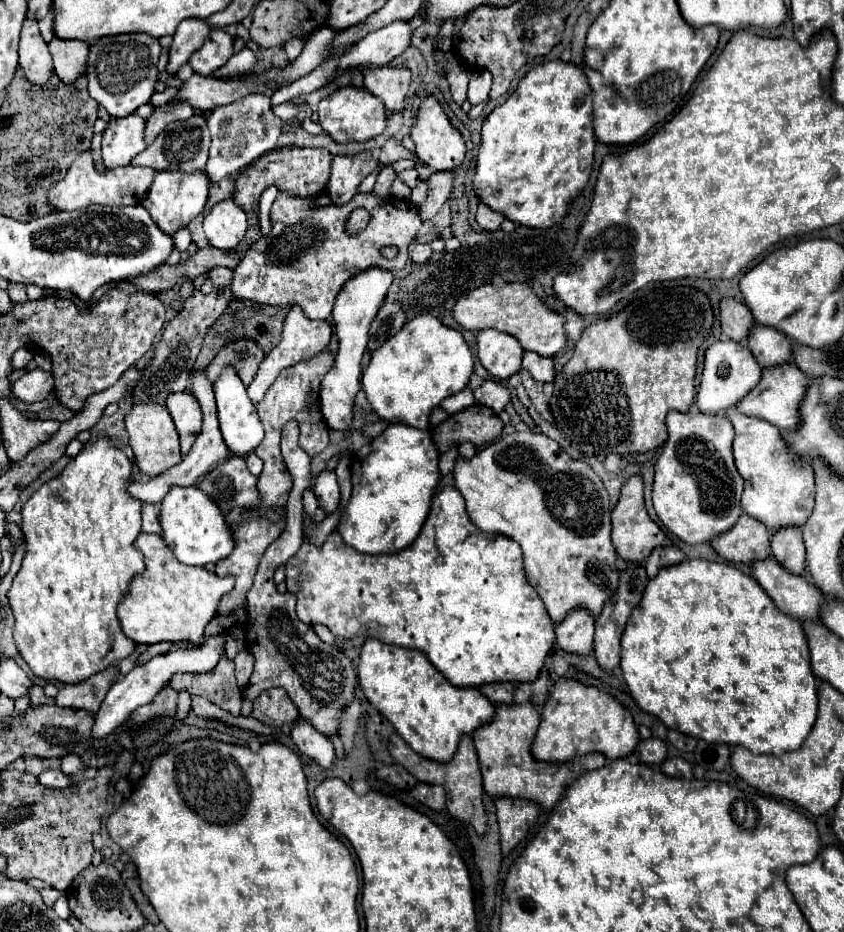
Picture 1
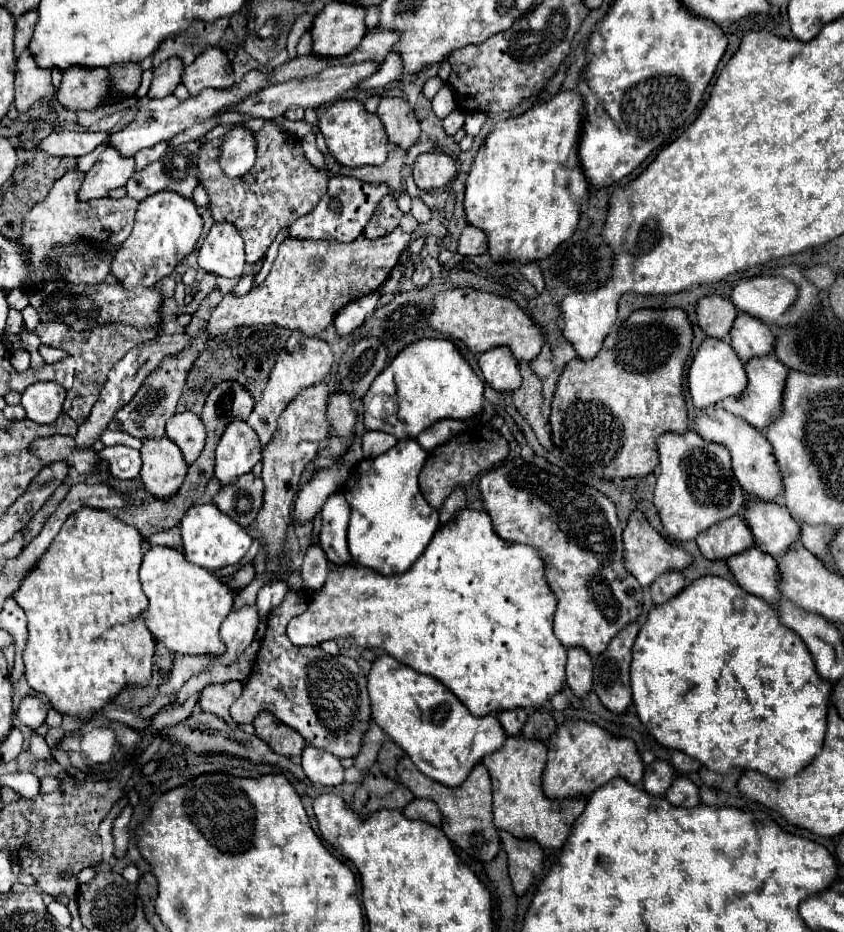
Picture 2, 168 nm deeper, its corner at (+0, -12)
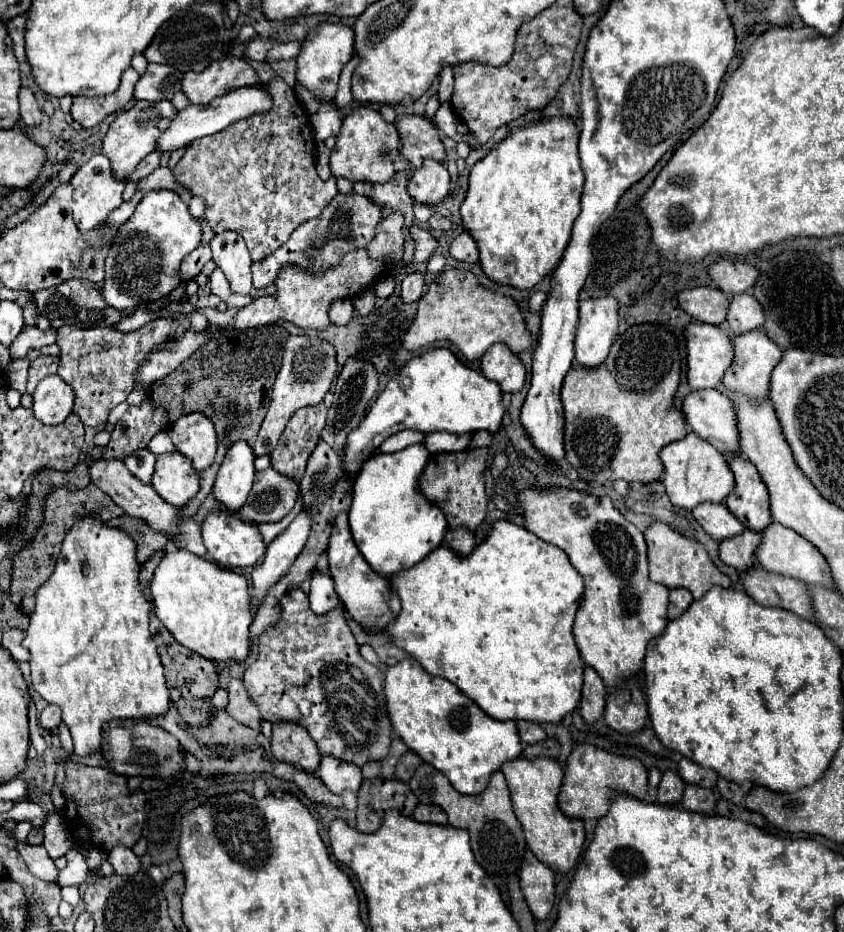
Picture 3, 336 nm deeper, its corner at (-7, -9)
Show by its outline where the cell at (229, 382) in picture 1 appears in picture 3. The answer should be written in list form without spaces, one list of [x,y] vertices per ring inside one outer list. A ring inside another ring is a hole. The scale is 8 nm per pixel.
[[[236,442],[228,448],[220,470],[218,478],[214,482],[214,498],[226,506],[228,512],[238,512],[250,490],[252,490],[252,480],[254,480],[254,452],[246,442]]]

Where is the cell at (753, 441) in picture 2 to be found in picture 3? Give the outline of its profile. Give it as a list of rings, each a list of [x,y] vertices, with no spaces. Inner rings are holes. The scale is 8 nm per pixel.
[[[694,390],[682,400],[686,424],[722,454],[740,454],[732,402],[718,390]]]

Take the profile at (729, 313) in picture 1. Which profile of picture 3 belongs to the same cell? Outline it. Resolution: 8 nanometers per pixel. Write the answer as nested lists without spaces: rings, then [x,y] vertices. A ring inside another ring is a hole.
[[[698,286],[698,288],[686,288],[678,292],[678,304],[694,320],[718,326],[726,320],[730,300],[718,288]]]

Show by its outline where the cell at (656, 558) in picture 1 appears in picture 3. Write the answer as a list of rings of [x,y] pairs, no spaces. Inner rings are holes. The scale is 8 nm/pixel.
[[[674,588],[670,590],[670,608],[668,608],[668,616],[674,620],[680,614],[684,614],[688,610],[688,606],[692,604],[692,594],[684,588]]]

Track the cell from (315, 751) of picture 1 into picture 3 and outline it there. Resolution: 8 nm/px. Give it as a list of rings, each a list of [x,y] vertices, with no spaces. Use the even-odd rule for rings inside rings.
[[[330,756],[322,758],[318,776],[334,794],[342,794],[344,790],[358,792],[364,780],[362,770],[358,766],[350,766],[348,762],[338,762],[338,758],[330,758]]]

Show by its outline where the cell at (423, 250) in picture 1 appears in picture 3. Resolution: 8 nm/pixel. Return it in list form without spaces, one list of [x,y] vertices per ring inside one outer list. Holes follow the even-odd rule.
[[[412,272],[412,274],[408,274],[408,276],[402,280],[400,286],[402,286],[402,292],[400,292],[402,302],[406,302],[406,304],[418,302],[420,296],[422,296],[422,292],[424,292],[424,286],[426,286],[424,274]]]

